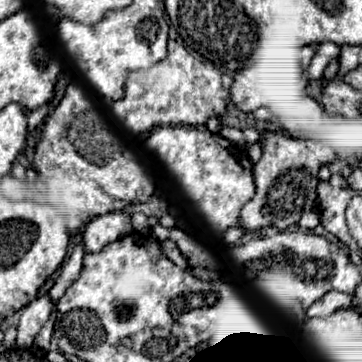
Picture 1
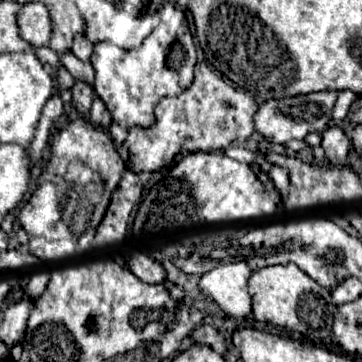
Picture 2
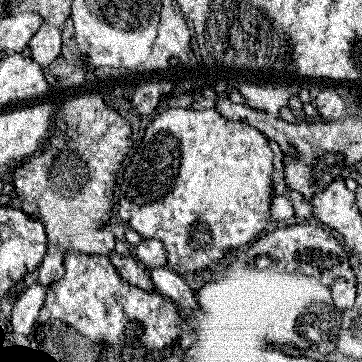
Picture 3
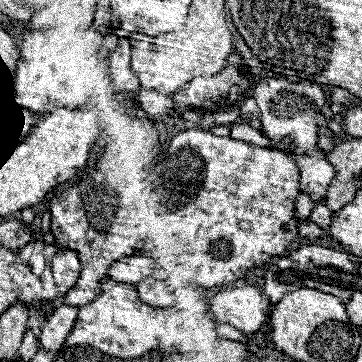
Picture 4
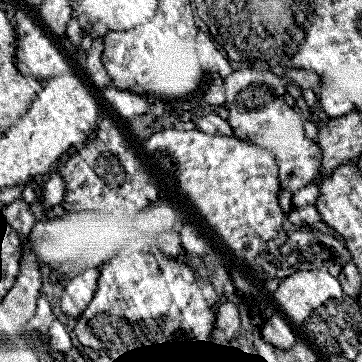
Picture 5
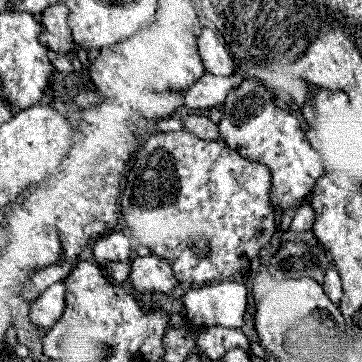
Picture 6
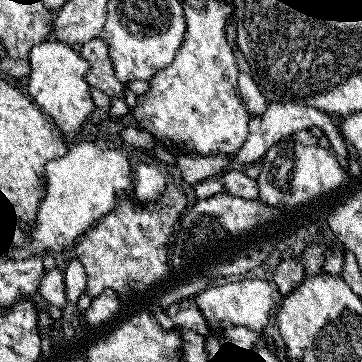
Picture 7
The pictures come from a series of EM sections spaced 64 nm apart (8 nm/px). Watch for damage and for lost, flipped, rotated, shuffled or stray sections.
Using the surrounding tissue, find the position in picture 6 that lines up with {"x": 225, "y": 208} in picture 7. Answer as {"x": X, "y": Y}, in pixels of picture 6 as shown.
{"x": 176, "y": 149}

